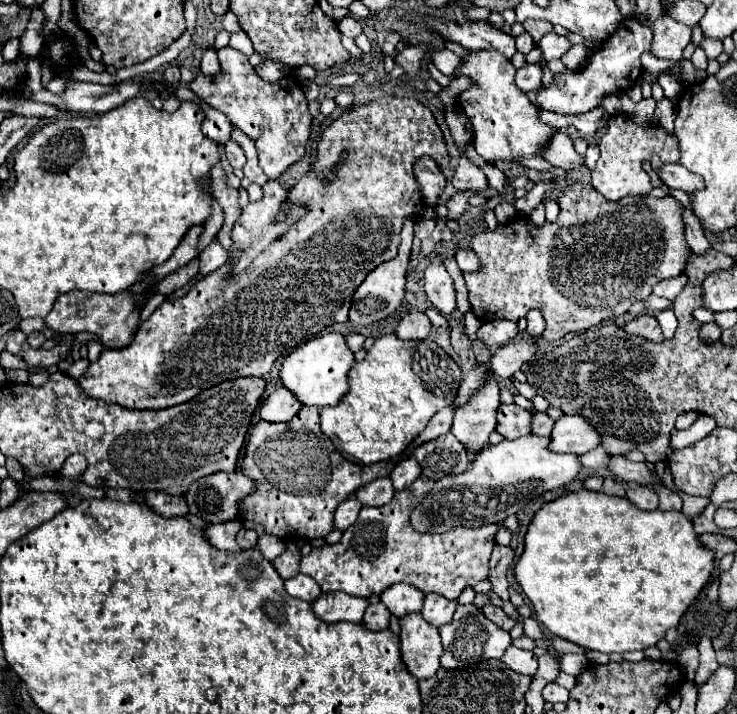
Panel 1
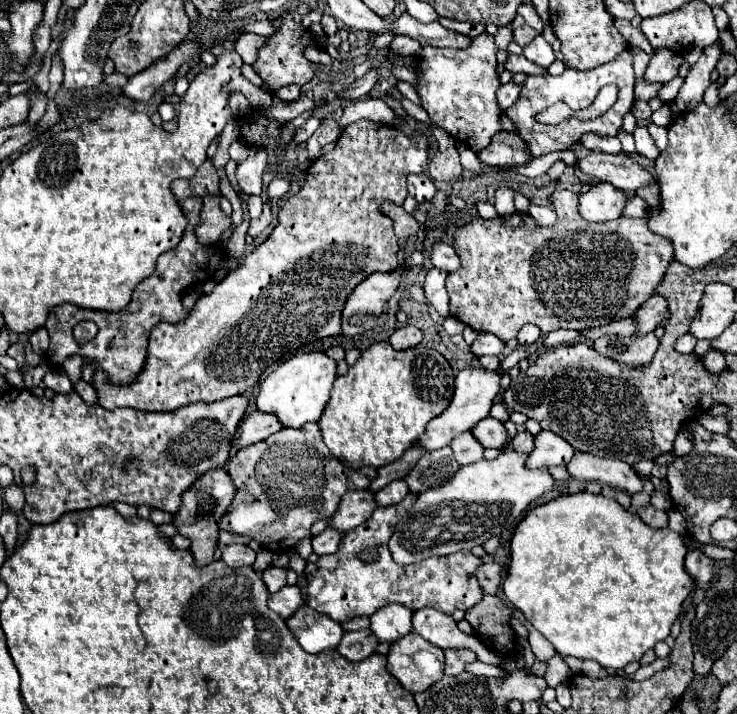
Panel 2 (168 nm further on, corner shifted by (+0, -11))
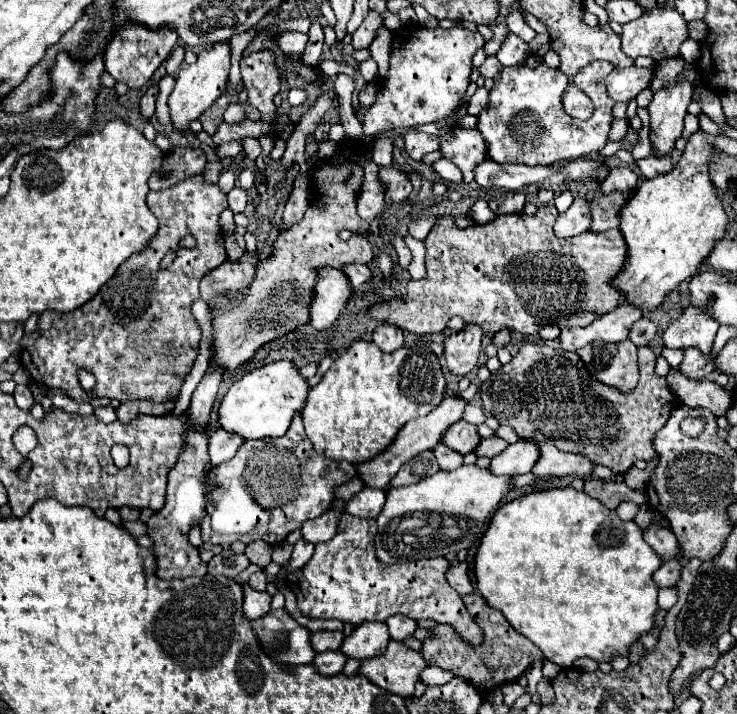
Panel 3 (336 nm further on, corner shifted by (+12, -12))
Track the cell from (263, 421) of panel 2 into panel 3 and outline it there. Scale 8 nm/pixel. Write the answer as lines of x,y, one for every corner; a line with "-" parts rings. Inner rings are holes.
224,428
212,430
208,436
208,452
210,452
210,466
218,466
222,462
228,462
238,448
244,444
242,436
232,436
224,432

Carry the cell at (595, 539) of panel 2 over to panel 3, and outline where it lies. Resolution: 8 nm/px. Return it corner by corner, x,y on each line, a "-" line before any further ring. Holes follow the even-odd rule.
556,488
556,490
544,490
544,492
532,492
522,498
516,498
508,504
504,504
492,518
490,528
486,530
480,548
476,552
476,582
478,590
486,598
486,602
492,608
500,608
500,612
506,616
506,620
512,624
516,632
522,632
528,640
532,640
542,654
556,662
562,668
570,668
574,660
578,658
592,658
596,662
612,662
616,656
630,656
630,646
640,642
638,638
652,632
656,624
656,612
658,612
658,588
652,580
652,574
660,568
662,560
656,556
656,552
644,542
642,530
634,522
622,522
614,510
608,510
602,502
590,498
586,492
578,492
574,488

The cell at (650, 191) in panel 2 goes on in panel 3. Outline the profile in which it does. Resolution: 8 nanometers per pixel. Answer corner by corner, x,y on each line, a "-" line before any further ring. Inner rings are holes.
612,166
610,176
602,182
602,192
622,192
622,196
628,200
634,196
638,188
638,178
630,168
624,166

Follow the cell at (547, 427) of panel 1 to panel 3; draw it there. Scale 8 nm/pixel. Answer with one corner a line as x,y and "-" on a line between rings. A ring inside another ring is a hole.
498,436
482,438
480,446
476,448
476,454
478,454
478,456
490,456
490,458
494,458
494,456
498,456
506,446
508,446
508,442
502,440
502,438
498,438

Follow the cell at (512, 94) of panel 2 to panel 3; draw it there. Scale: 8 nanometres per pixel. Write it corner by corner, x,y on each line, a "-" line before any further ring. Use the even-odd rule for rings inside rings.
480,86
480,88
472,94
472,98
470,98
470,104
468,104
468,114
478,116
478,114
486,108
486,104
488,104
488,90
486,90
484,86

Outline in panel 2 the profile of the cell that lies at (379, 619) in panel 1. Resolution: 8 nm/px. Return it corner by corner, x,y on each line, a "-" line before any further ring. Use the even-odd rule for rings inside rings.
362,629
362,631
350,631
342,637
342,641
338,643
336,651
340,651
340,655
344,655
344,659
348,661
362,661
366,657
370,657
376,651
376,637
372,635
370,629

